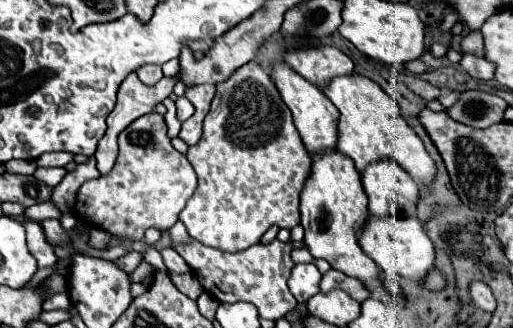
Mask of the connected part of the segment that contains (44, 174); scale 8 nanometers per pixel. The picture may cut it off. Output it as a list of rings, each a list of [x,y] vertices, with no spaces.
[[[37,167],[37,171],[35,171],[33,175],[35,175],[39,181],[47,183],[47,185],[57,185],[57,183],[65,177],[65,169],[63,169],[63,167],[49,167],[49,169]]]

